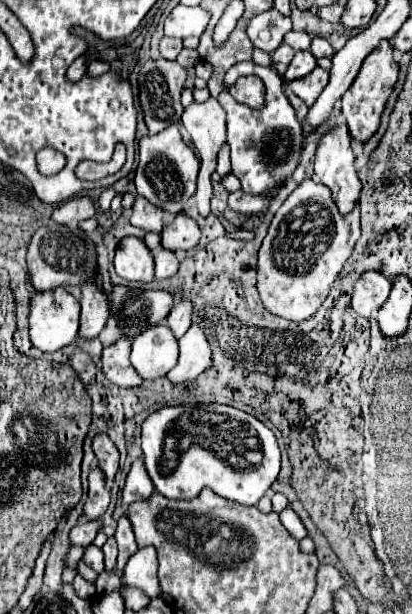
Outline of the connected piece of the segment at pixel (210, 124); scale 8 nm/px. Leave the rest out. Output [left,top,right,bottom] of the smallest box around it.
[183,97,225,217]

